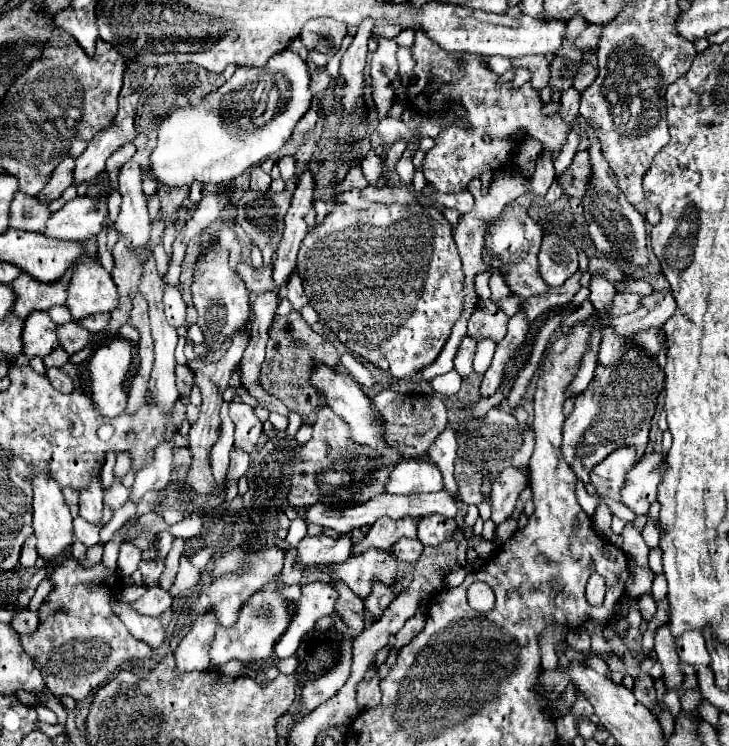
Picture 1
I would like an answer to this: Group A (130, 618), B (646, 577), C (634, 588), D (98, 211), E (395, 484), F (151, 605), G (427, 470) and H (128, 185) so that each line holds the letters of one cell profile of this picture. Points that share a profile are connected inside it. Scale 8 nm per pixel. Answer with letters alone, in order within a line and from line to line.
A
B C
D
E G
F
H

